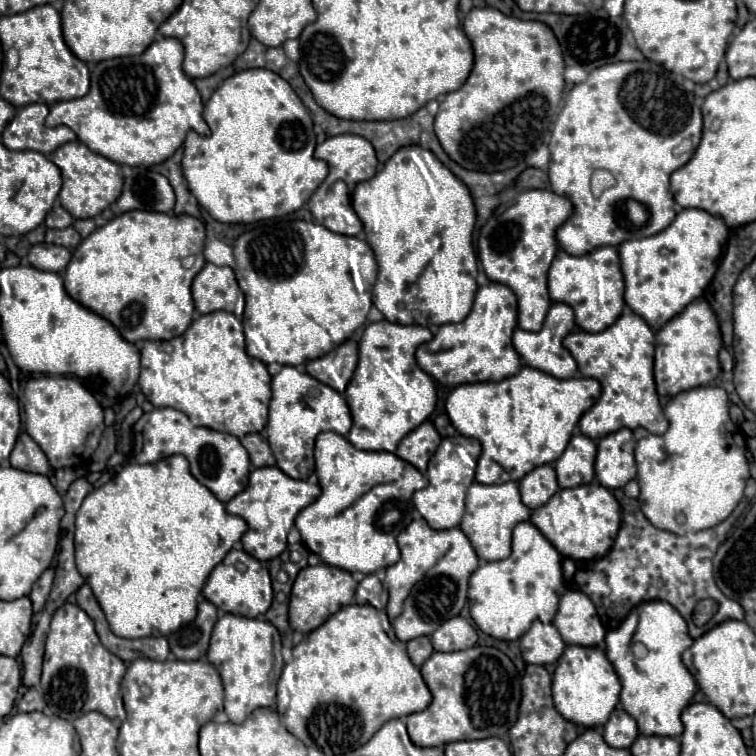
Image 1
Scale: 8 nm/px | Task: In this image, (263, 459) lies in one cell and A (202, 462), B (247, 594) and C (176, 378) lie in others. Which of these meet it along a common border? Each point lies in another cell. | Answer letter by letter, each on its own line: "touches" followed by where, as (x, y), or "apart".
A: touches (246, 452)
B: apart
C: touches (251, 433)

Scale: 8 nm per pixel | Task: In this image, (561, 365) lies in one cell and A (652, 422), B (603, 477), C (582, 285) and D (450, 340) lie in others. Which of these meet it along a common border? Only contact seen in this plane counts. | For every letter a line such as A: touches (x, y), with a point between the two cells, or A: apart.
A: touches (566, 347)
B: apart
C: touches (570, 308)
D: touches (515, 348)

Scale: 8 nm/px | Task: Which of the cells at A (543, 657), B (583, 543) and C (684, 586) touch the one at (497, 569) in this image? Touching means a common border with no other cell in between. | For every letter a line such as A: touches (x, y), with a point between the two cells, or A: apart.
A: touches (532, 623)
B: touches (546, 538)
C: touches (564, 582)

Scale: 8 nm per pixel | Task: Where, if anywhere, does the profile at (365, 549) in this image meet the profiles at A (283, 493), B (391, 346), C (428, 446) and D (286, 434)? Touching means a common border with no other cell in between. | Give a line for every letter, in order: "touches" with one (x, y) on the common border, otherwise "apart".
A: touches (311, 502)
B: touches (366, 449)
C: touches (410, 464)
D: touches (314, 445)

